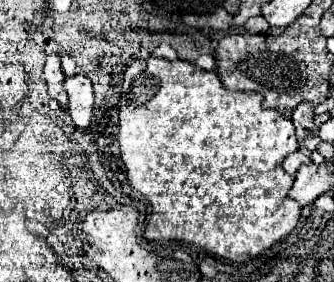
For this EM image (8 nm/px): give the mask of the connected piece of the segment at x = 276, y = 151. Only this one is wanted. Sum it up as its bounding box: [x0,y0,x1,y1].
[118,57,300,262]

